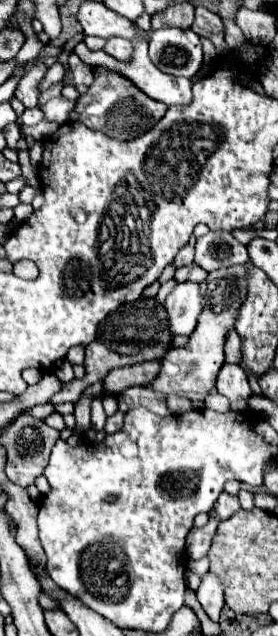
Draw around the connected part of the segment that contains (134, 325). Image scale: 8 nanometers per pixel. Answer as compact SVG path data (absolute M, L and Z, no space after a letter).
M141 297L133 303L121 305L117 311L107 315L107 319L103 319L103 323L99 323L97 331L99 333L97 333L95 343L87 345L85 377L64 383L63 389L51 397L51 404L65 403L65 401L75 403L85 387L89 387L97 381L103 381L111 369L145 363L145 361L161 361L165 357L165 353L171 349L171 339L173 339L173 333L169 331L165 307L157 299L145 299L145 297Z

